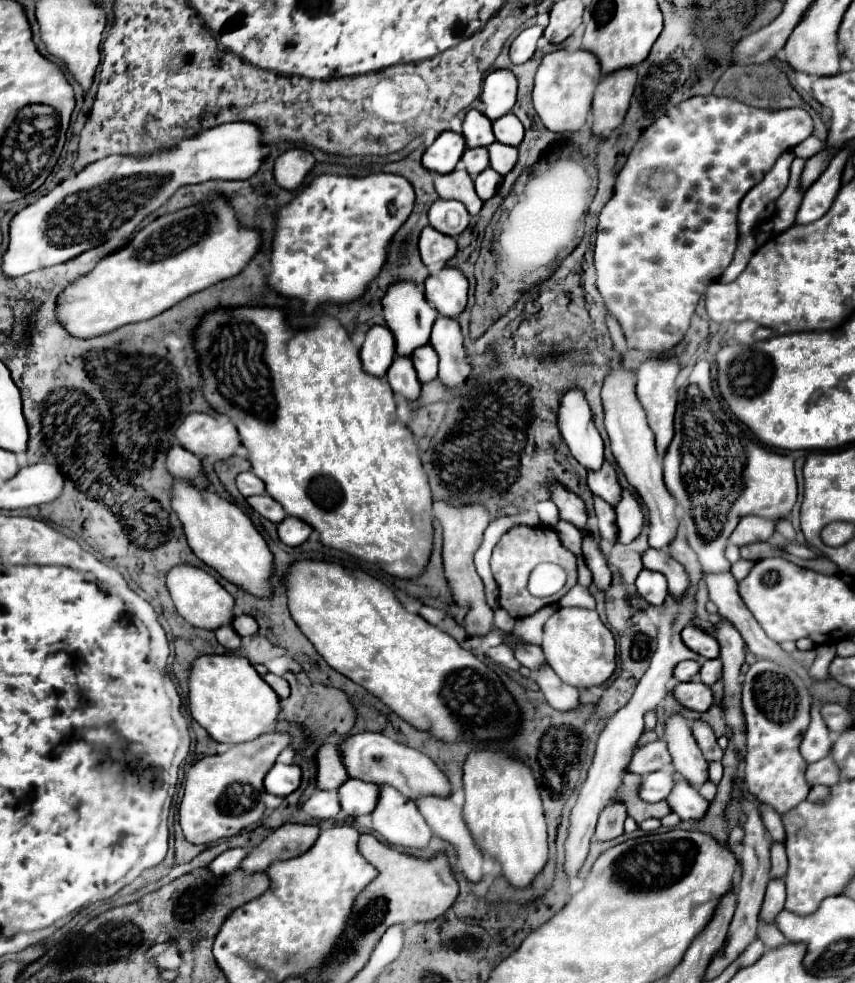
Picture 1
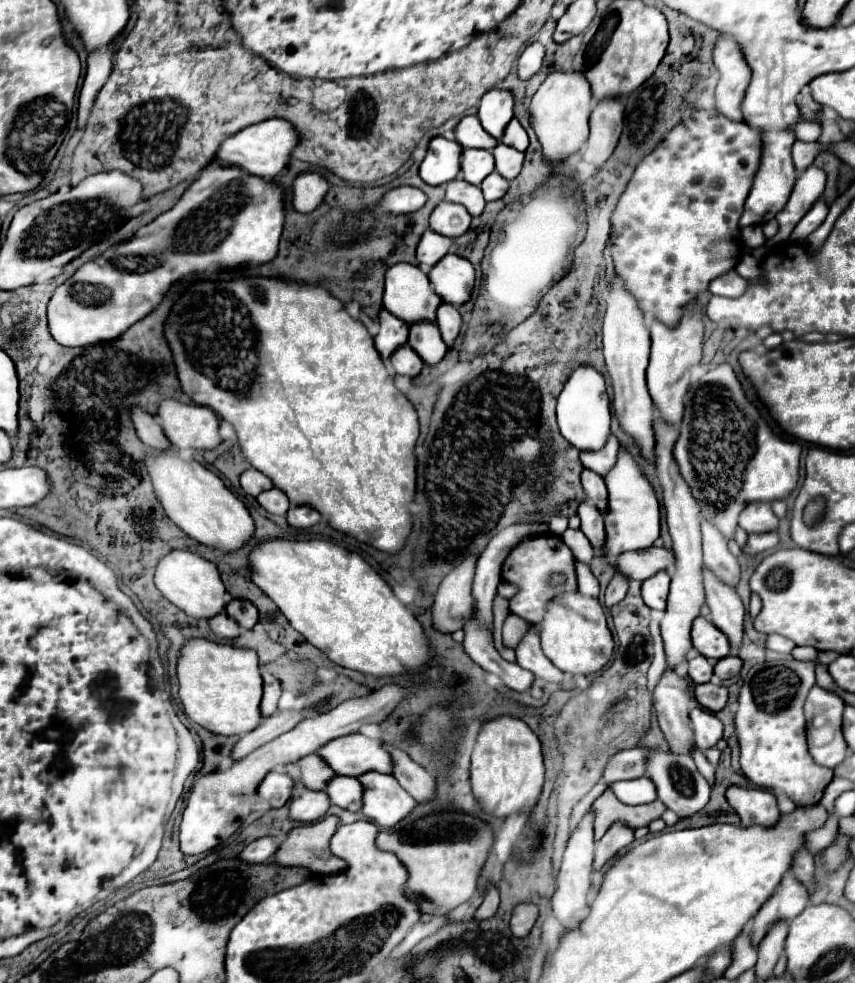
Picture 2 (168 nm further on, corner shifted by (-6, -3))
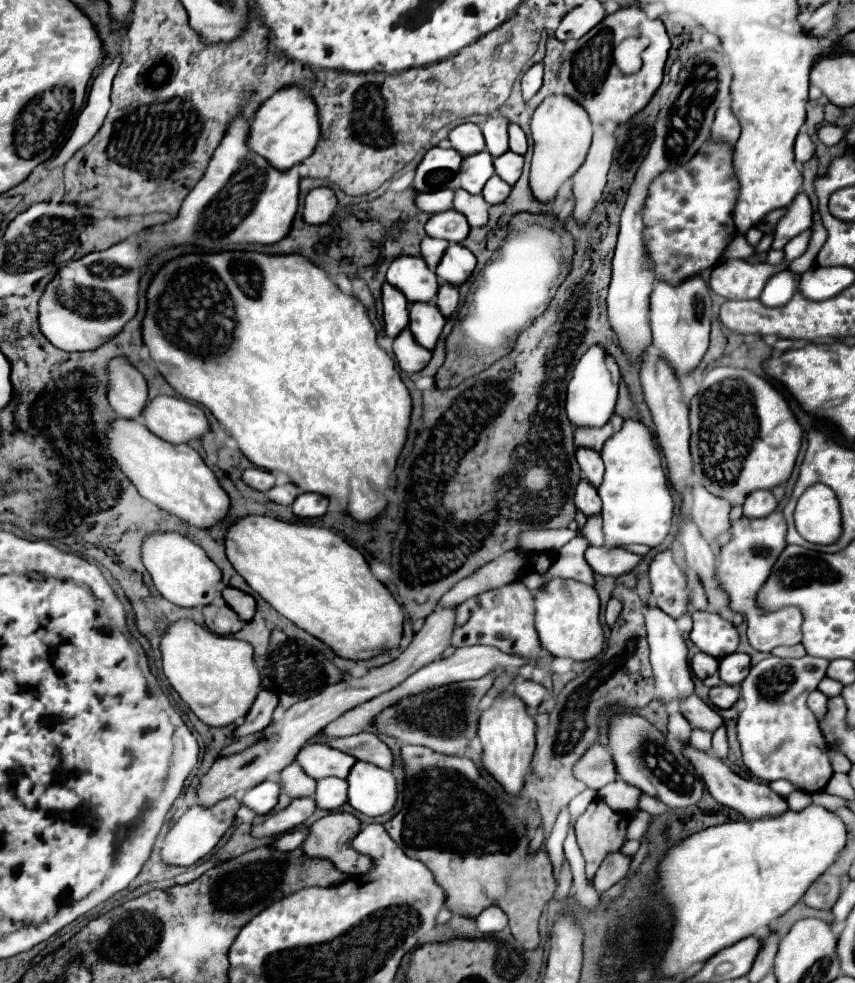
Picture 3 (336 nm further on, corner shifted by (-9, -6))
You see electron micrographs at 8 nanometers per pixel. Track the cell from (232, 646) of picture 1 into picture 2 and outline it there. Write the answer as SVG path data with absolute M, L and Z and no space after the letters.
M225 612L215 614L215 618L209 618L209 626L219 638L235 638L241 630L241 626L237 626L237 622L229 618Z

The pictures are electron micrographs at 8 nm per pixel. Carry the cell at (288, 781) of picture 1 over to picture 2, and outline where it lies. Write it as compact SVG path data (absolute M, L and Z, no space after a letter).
M269 772L263 782L257 786L259 798L267 800L271 808L281 808L289 798L293 790L293 780L289 774L283 772Z

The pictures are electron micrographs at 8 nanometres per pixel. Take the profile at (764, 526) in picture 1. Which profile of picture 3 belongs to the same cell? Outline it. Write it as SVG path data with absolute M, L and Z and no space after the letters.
M756 491L750 493L744 501L744 517L748 519L764 519L774 513L778 507L772 491Z

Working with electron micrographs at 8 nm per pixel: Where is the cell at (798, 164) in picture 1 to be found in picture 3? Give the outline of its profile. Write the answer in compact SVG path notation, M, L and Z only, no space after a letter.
M802 131L802 133L796 137L794 151L796 151L796 161L798 161L798 163L808 163L808 161L816 155L816 145L812 143L812 139L808 137L806 131Z

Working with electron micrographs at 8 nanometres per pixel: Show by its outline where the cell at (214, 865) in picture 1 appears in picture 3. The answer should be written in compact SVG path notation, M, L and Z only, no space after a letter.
M294 829L294 831L288 831L288 833L280 835L280 837L272 843L272 847L274 847L276 851L294 851L296 847L302 845L304 837L306 837L306 829L302 829L302 831L300 831L300 829Z

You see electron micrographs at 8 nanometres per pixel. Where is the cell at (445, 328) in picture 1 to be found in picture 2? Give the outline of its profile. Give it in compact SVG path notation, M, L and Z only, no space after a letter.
M443 302L437 308L437 326L441 330L445 344L451 346L453 340L457 338L457 334L459 334L459 328L461 328L461 314L457 312L457 308L453 304Z

